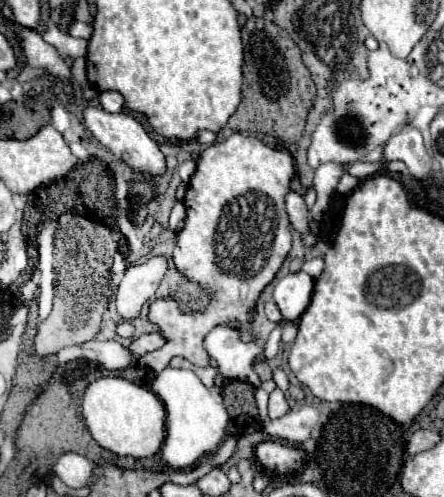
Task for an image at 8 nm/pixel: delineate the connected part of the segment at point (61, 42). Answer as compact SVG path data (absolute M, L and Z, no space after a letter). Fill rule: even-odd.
M52 25L50 29L46 29L46 31L42 31L42 37L44 37L46 43L54 45L62 57L72 57L72 59L76 59L76 57L84 57L84 55L86 55L86 45L88 45L86 39L68 37L66 33L56 31L54 25Z

